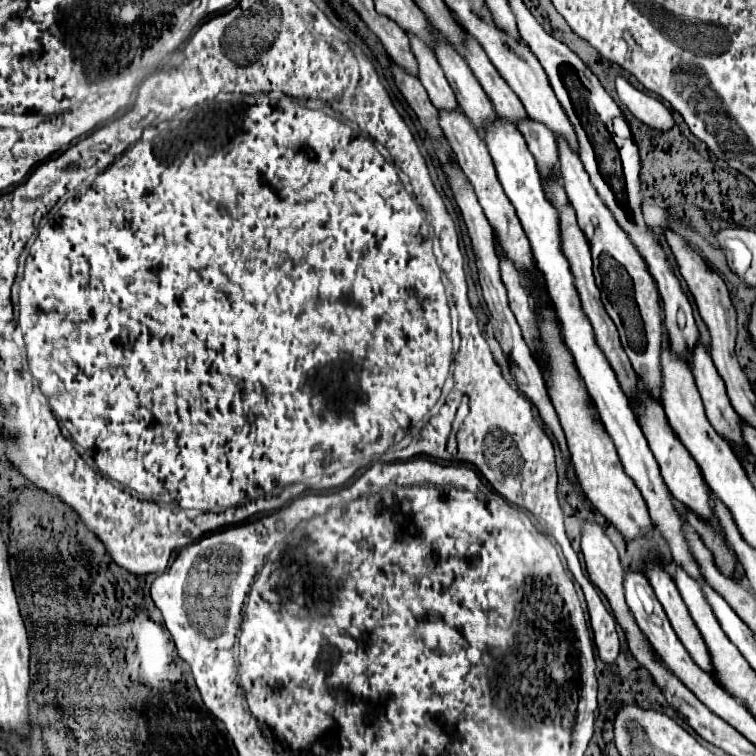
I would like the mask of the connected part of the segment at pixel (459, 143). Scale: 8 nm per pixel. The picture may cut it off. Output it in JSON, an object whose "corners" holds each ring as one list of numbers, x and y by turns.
{"corners":[[459,109,457,111,439,111,439,117,441,117,441,129,445,131,445,137,449,139,449,145,459,161,459,167,463,169,463,173,467,175,467,179,473,183,475,187,475,195,483,207,483,213,485,217,489,219,493,231,497,233,505,253,509,255,509,259,515,261,515,267,517,271,523,275,531,275,533,279,533,257,531,257,531,247,529,247,529,239,517,219,517,213,515,213,515,207,511,205,511,201,507,199,499,179,497,179,497,173,495,173,495,165,493,165,493,159,487,151,487,145,485,141,481,139,479,131,473,127,473,123,469,123,467,115,461,113]]}

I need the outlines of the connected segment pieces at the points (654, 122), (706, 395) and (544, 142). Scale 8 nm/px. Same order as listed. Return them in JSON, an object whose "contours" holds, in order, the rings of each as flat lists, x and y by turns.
{"contours":[[[617,77,615,81,617,85,617,93,619,99,627,105,627,109,645,125,649,125,651,129,659,129,659,131,667,131,675,125,671,111,655,97,645,95,643,91,635,89,631,83,627,83,623,77]],[[699,343,693,349,691,357,693,357,693,377,695,377,695,383,703,397,703,405,705,405,709,423,725,441,729,441,731,445,739,445,737,457,745,455,745,451,749,451,749,447,741,435,741,417,731,407,731,401,725,391,725,383,719,377,717,369,711,361,711,355]],[[525,119,525,123,519,125,519,131,523,133,529,151,533,153,541,177,549,177,553,171,557,171,557,143,553,131,547,127,541,127,539,123,533,123,533,119]]]}

